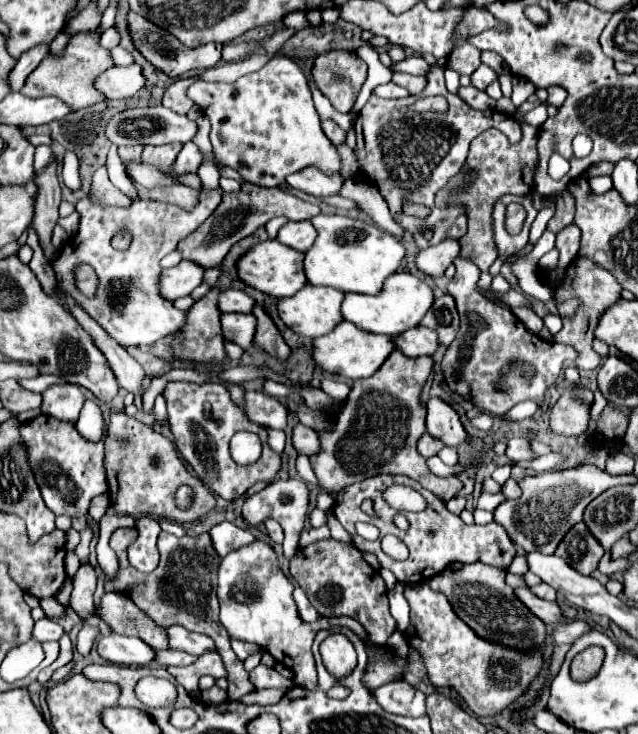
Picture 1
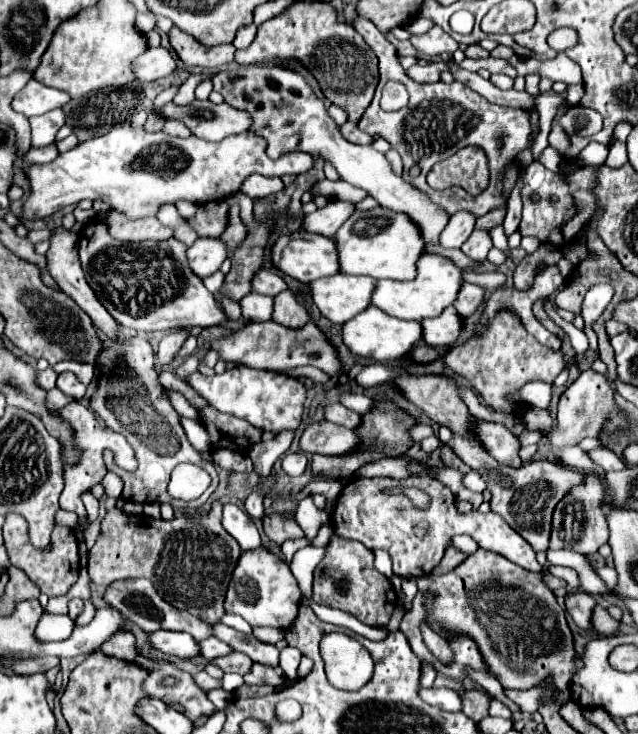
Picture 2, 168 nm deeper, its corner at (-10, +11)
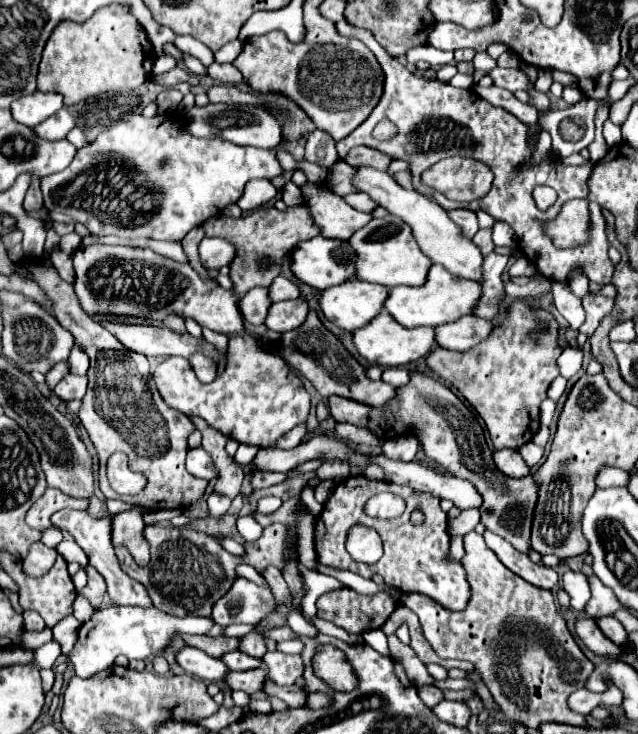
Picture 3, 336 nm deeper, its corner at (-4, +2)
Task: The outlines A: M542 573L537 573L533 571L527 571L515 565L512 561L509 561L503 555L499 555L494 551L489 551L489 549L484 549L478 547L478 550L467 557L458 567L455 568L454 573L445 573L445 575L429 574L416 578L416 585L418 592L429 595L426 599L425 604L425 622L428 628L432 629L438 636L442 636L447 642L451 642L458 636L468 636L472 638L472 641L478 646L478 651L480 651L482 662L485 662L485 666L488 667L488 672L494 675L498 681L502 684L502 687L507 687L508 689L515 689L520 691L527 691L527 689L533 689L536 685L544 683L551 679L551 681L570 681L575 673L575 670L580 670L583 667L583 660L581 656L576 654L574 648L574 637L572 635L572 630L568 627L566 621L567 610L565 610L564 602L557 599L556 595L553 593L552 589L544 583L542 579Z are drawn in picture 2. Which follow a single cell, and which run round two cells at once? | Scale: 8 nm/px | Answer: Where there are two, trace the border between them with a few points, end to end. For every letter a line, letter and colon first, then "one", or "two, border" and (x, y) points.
A: one

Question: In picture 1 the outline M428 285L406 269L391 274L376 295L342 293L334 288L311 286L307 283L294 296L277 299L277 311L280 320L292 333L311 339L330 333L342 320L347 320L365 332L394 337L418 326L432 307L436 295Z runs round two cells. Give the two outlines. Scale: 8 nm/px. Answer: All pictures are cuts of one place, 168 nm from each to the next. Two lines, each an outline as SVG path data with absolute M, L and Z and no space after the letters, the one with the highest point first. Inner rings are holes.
M400 269L384 281L382 290L376 295L344 293L341 304L342 319L365 332L399 336L400 333L418 326L432 307L436 295L428 285L419 276L409 273L406 269Z
M306 284L294 296L277 299L277 311L280 320L292 333L315 339L330 333L342 321L341 304L344 293L329 287L311 286Z

